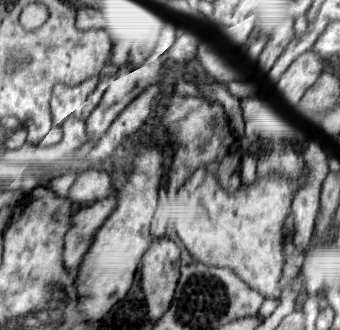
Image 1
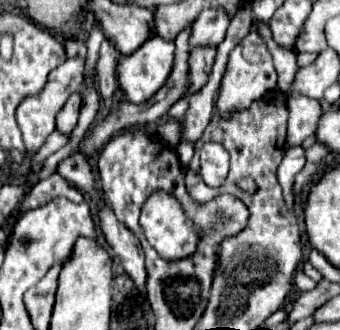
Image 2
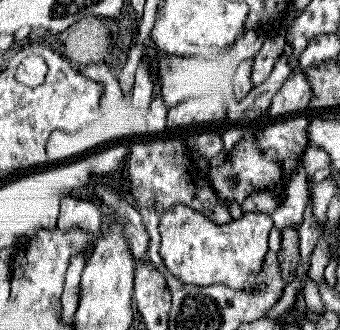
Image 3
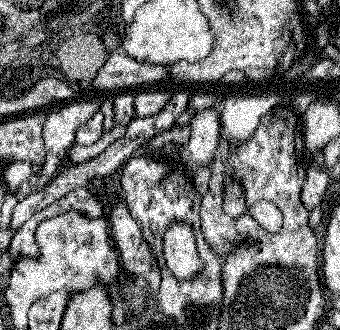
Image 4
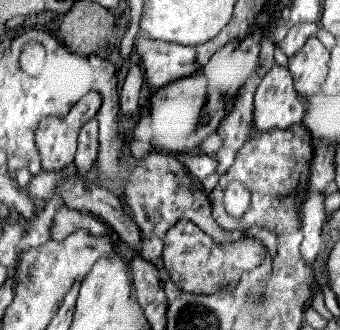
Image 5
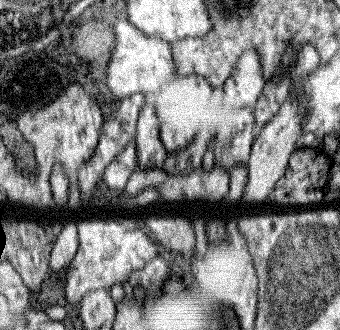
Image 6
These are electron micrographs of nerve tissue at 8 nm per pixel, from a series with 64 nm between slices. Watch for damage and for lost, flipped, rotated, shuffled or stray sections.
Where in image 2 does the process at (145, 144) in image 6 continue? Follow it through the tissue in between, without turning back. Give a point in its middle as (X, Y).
(108, 53)

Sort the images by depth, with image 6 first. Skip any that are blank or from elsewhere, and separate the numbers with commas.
6, 4, 2, 5, 3, 1

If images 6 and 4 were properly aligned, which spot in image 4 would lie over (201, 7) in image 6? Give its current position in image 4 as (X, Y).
(192, 32)

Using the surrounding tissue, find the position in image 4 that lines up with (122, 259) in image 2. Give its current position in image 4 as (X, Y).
(138, 285)

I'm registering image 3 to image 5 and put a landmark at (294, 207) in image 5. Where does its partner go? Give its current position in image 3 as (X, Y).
(288, 188)

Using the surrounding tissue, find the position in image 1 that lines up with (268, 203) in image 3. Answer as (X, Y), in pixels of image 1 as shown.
(281, 181)

